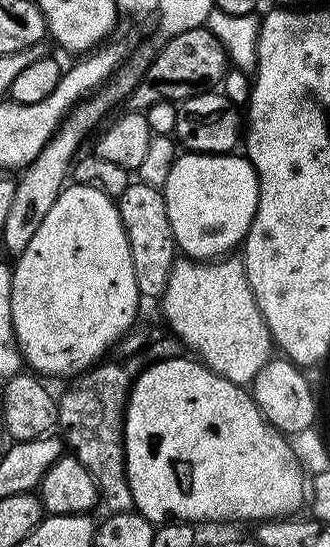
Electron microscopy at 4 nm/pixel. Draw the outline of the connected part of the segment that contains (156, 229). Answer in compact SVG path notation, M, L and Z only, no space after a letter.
M129 182L126 190L115 197L116 209L126 230L126 242L130 242L130 262L134 262L134 278L138 282L141 297L159 298L166 290L166 282L172 273L172 265L178 259L174 230L170 230L170 218L166 214L166 202L161 189Z

